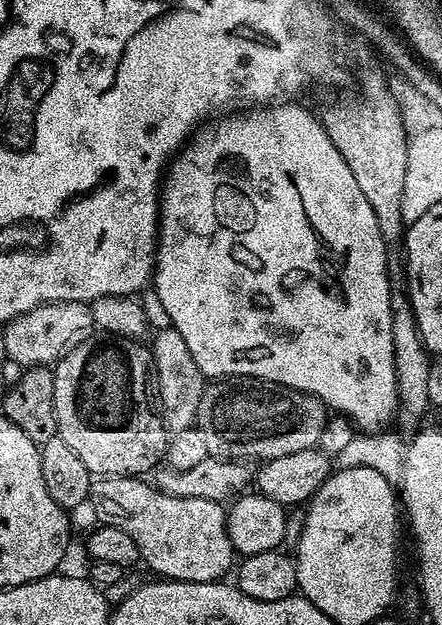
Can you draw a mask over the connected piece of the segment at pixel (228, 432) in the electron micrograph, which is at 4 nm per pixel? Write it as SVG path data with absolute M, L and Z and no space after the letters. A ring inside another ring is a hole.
M231 377L229 379L214 379L207 384L204 395L200 399L196 428L204 431L204 439L208 439L208 451L211 455L217 455L223 459L251 459L250 457L255 457L258 463L265 463L272 459L280 459L280 455L292 455L296 451L315 448L320 439L320 431L324 431L327 420L328 410L326 405L319 397L313 397L311 393L301 393L295 389L289 389L268 381L259 381L253 377Z

